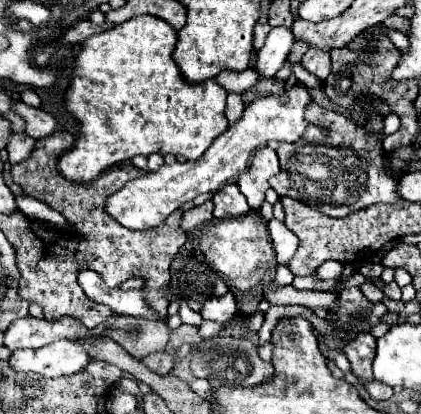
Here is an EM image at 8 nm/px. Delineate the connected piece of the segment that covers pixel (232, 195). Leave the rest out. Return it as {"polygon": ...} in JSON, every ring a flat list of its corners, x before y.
{"polygon":[[230,183,222,191,214,195,214,217,226,219,226,217,240,217,250,211,246,197,240,195,238,185]]}

